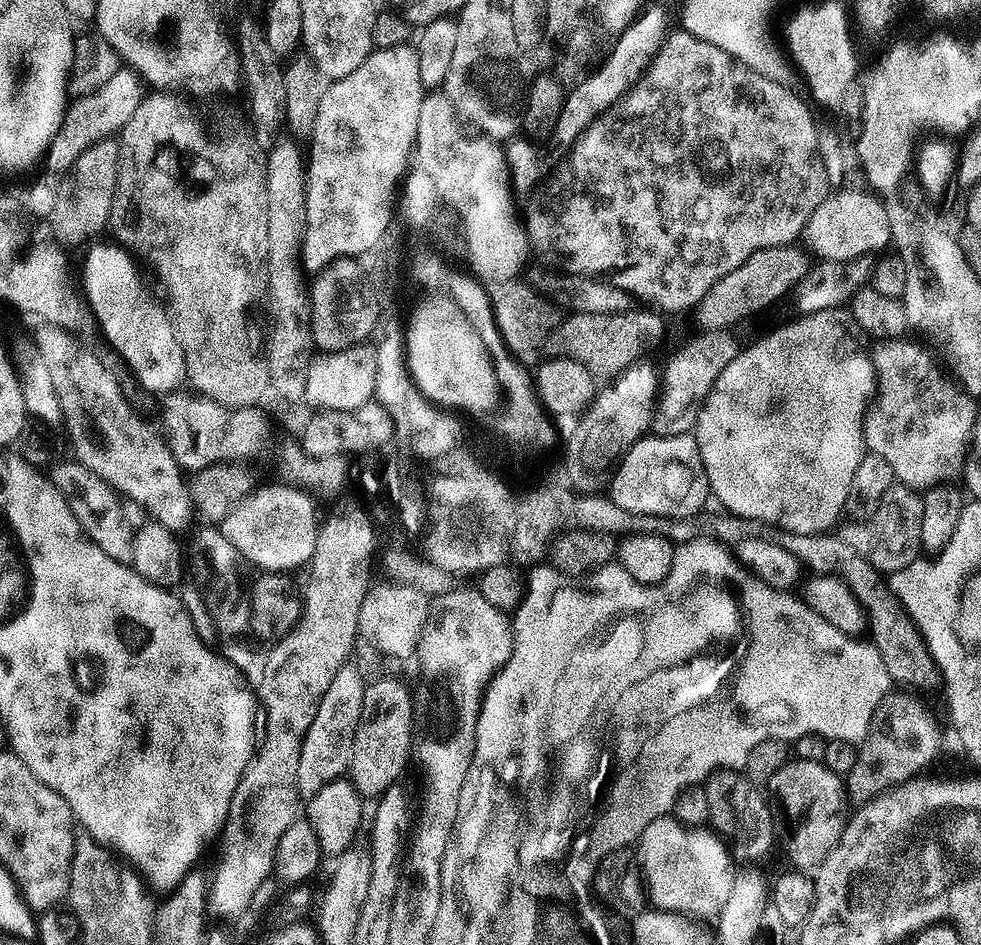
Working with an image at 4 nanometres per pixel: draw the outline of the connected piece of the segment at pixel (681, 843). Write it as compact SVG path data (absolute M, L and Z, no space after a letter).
M669 814L654 818L654 822L642 830L638 841L638 863L646 885L647 899L653 909L662 912L716 918L734 883L737 869L732 866L733 853L711 827L691 828L688 824L679 824L674 817Z

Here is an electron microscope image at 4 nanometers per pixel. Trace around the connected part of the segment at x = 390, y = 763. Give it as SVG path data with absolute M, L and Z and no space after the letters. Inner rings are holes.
M376 678L364 685L362 714L354 730L354 746L350 754L347 775L361 797L379 798L387 788L395 788L401 783L400 775L407 770L414 756L414 696L400 678Z

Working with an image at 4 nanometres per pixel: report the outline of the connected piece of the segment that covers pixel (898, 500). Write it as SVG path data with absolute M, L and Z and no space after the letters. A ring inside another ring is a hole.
M893 482L890 490L882 494L880 505L863 521L864 528L858 529L854 537L854 544L865 556L866 562L870 562L880 573L891 574L921 559L923 509L924 501L917 489Z

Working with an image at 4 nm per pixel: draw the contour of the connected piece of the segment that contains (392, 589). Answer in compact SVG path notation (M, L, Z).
M385 582L369 587L362 598L362 610L358 610L358 636L382 656L396 656L407 661L416 651L416 643L422 634L422 626L428 617L429 597L408 585Z

